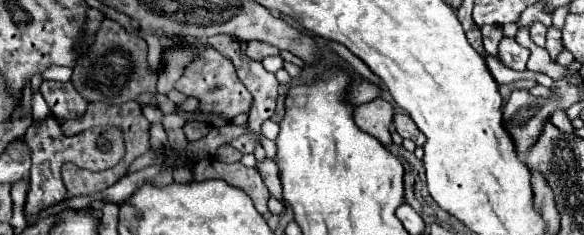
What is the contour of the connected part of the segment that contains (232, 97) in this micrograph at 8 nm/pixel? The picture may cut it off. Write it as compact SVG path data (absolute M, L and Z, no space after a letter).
M207 47L193 63L189 63L175 85L177 85L177 91L199 99L197 113L215 113L229 121L239 113L249 113L251 109L251 93L239 81L233 63L227 61L227 57L219 55L213 47Z

